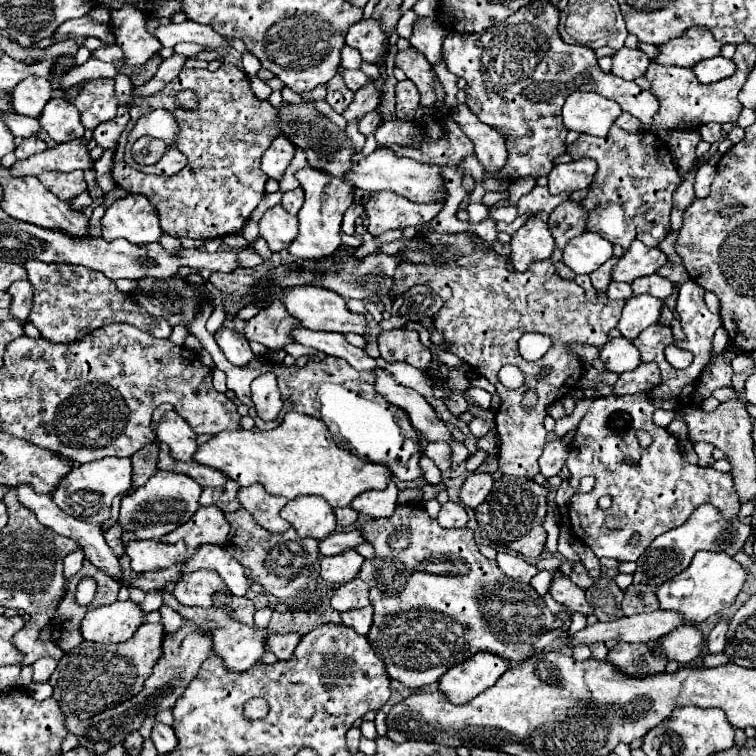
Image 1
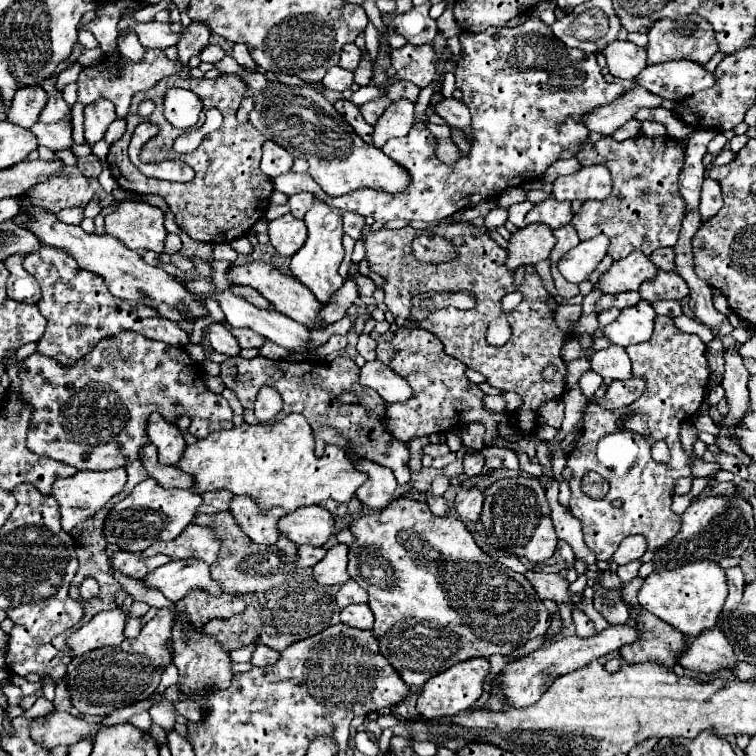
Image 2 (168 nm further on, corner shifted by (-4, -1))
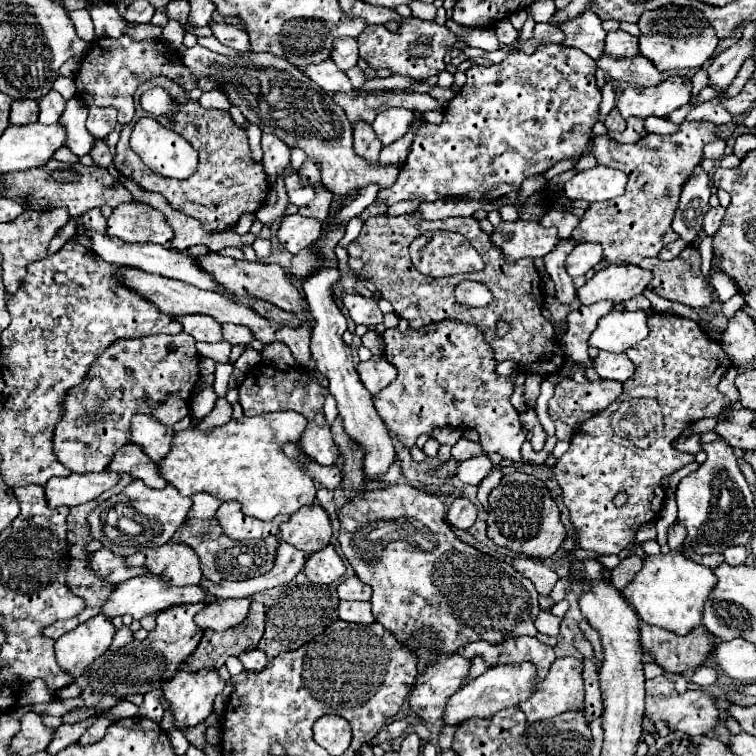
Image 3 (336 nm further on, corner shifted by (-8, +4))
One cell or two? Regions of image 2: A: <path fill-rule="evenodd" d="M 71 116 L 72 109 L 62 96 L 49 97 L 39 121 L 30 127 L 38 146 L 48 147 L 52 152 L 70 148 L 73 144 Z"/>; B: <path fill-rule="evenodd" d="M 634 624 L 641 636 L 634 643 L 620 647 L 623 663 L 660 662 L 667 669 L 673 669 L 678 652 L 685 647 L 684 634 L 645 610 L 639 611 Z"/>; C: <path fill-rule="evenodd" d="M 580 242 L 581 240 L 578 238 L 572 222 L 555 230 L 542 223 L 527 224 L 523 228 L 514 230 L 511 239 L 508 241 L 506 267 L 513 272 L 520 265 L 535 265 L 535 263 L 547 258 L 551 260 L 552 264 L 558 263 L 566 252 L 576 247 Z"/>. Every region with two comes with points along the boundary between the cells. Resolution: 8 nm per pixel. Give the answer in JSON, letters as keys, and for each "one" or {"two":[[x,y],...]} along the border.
{"A":{"two":[[39,121],[44,123],[69,121]]},"B":"one","C":{"two":[[553,230],[556,242],[549,252],[549,257]]}}

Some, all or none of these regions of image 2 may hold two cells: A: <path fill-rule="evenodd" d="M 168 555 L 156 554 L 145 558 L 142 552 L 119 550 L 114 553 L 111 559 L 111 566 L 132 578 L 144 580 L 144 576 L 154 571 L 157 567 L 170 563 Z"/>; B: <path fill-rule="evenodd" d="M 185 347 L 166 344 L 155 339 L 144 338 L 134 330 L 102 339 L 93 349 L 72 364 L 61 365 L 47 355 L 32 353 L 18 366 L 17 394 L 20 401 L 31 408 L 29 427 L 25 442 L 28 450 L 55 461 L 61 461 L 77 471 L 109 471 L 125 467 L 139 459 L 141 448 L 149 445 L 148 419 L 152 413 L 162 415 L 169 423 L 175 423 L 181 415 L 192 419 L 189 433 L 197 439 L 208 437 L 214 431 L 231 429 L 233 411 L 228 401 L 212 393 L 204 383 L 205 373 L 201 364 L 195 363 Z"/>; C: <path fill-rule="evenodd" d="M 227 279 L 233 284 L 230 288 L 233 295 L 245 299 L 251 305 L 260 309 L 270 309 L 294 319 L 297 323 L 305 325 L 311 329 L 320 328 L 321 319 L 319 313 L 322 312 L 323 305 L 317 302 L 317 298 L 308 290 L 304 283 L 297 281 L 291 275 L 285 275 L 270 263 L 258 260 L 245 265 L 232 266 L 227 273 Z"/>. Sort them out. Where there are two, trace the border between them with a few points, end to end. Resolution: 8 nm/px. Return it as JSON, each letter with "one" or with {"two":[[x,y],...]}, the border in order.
{"A":"one","B":"one","C":{"two":[[232,285],[251,286],[272,307]]}}

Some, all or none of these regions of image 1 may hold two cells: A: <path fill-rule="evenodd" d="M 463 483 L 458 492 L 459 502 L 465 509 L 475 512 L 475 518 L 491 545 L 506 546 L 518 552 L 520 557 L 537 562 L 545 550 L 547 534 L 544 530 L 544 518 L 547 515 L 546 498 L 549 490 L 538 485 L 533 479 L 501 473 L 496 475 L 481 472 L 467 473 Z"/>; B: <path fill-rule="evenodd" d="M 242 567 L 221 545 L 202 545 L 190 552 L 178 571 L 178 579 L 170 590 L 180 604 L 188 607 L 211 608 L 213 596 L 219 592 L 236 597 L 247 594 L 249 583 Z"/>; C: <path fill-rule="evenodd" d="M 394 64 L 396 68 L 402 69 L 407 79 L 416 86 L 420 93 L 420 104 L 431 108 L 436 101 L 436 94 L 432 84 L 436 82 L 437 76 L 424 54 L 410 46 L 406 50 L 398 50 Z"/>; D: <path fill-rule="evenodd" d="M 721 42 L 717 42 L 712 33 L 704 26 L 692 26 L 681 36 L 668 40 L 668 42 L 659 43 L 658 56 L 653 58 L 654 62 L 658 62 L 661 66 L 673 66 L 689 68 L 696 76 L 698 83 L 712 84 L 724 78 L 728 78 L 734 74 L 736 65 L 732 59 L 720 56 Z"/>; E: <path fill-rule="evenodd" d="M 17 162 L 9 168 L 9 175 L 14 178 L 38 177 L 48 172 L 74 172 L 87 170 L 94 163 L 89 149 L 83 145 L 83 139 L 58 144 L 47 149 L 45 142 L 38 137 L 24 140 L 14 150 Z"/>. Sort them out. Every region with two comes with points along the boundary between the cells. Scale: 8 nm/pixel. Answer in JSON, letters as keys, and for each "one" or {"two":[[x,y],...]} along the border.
{"A":{"two":[[494,475],[493,484],[487,496],[474,510]]},"B":{"two":[[178,576],[184,576],[198,569],[211,569],[223,581],[229,592]]},"C":"one","D":{"two":[[719,55],[701,59],[691,68]]},"E":{"two":[[47,149],[32,154],[18,160]]}}

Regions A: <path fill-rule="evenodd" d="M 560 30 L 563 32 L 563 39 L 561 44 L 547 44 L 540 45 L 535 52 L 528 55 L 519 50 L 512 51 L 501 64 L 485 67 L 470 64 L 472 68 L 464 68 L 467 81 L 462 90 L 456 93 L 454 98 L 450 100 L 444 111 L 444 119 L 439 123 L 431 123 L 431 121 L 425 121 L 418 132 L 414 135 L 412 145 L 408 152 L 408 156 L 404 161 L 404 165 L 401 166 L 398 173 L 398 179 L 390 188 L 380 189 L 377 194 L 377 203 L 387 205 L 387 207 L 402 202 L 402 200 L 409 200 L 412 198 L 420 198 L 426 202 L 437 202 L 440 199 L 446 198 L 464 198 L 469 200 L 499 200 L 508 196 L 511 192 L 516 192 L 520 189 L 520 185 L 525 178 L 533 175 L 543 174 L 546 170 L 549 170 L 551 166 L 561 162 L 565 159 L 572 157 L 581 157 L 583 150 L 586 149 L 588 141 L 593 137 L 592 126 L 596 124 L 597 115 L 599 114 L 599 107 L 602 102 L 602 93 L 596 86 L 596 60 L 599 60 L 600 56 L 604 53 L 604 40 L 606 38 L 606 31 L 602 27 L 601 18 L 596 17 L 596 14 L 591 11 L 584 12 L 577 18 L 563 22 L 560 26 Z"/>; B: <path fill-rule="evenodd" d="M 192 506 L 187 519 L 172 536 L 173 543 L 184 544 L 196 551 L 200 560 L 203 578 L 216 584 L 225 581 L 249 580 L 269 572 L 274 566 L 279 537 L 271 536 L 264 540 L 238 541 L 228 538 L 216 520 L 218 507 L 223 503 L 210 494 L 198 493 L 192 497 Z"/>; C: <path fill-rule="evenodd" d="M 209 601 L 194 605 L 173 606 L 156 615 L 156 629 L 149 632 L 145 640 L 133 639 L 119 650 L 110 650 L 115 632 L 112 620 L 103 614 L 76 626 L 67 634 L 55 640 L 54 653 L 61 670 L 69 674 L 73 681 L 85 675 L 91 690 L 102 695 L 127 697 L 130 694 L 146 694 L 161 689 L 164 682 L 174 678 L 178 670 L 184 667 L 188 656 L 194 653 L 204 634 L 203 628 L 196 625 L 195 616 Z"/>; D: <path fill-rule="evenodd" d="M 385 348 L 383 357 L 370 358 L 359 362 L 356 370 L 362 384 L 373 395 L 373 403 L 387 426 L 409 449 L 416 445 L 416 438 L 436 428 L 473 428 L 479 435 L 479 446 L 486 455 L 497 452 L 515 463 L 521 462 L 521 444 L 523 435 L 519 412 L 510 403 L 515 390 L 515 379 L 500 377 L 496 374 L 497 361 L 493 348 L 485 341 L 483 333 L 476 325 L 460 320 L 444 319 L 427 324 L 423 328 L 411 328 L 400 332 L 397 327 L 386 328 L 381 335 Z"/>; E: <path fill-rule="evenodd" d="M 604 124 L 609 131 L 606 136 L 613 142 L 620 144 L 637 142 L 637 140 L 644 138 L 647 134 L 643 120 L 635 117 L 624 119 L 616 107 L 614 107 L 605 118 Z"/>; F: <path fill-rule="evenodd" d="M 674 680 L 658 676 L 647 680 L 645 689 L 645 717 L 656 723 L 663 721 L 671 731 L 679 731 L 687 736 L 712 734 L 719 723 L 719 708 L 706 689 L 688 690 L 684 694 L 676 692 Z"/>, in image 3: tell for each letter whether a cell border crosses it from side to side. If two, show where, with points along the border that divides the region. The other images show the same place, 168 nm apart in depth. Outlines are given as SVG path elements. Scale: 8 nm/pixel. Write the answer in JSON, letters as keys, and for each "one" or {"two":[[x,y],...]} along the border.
{"A":{"two":[[560,44],[576,47],[595,60]]},"B":{"two":[[214,517],[208,519],[187,518]]},"C":{"two":[[109,649],[93,660],[86,669],[85,675]]},"D":{"two":[[383,357],[395,369],[396,376],[373,395]]},"E":{"two":[[627,119],[622,131],[609,133]]},"F":"one"}

